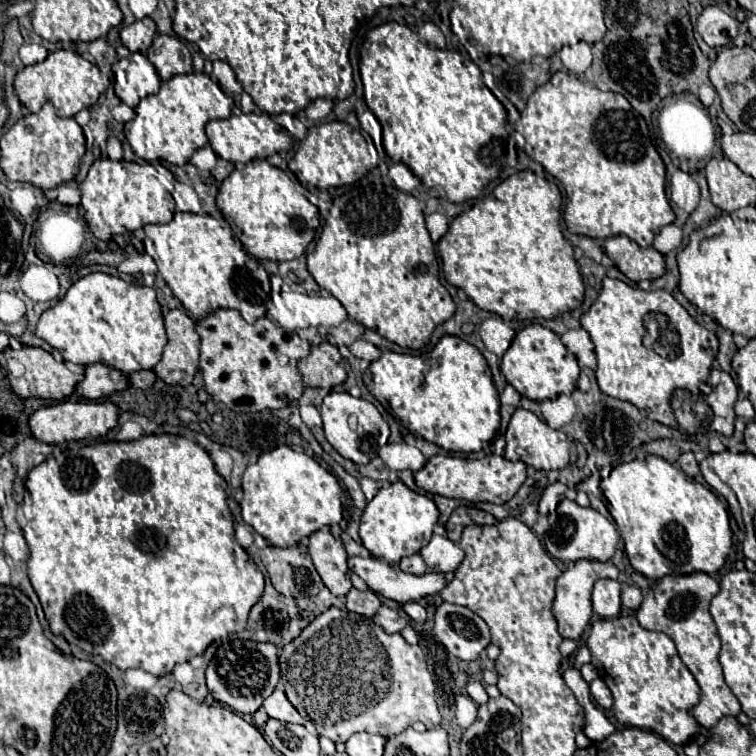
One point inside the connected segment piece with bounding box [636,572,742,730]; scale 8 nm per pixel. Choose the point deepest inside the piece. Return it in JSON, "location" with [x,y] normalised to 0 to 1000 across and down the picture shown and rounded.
{"location":[898,802]}

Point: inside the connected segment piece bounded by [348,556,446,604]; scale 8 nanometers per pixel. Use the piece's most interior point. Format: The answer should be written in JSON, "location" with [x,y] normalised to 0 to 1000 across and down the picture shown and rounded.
{"location":[512,766]}

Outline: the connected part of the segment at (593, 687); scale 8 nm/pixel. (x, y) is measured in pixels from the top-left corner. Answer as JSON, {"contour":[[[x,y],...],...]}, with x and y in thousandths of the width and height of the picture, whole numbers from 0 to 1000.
{"contour":[[[788,897],[780,902],[780,915],[783,915],[783,923],[788,926],[788,931],[794,937],[807,937],[810,934],[810,915],[804,915],[804,907],[799,905],[799,899]]]}

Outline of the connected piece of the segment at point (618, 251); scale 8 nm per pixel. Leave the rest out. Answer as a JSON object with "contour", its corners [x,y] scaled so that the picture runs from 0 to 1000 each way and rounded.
{"contour":[[[831,312],[804,315],[799,320],[799,333],[836,373],[868,370],[881,360],[881,347],[873,333],[868,333],[862,325],[847,328]]]}

